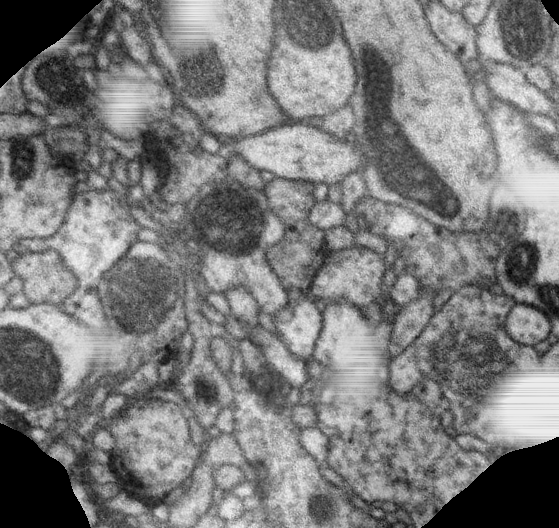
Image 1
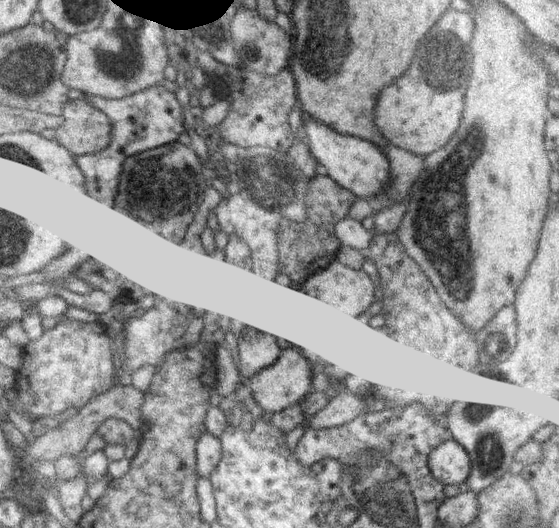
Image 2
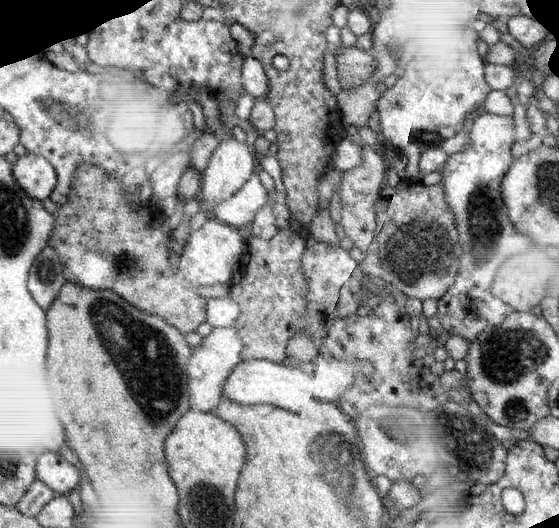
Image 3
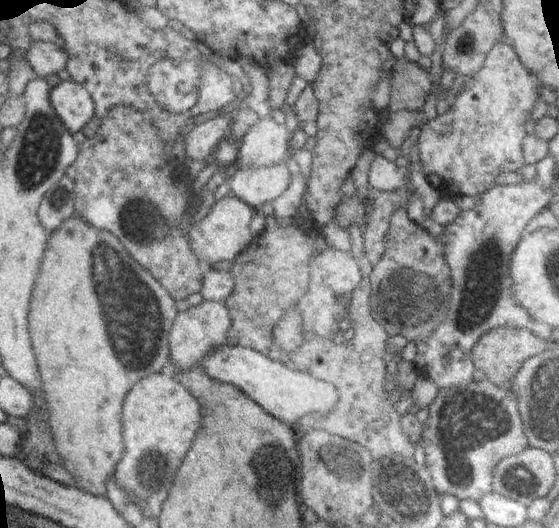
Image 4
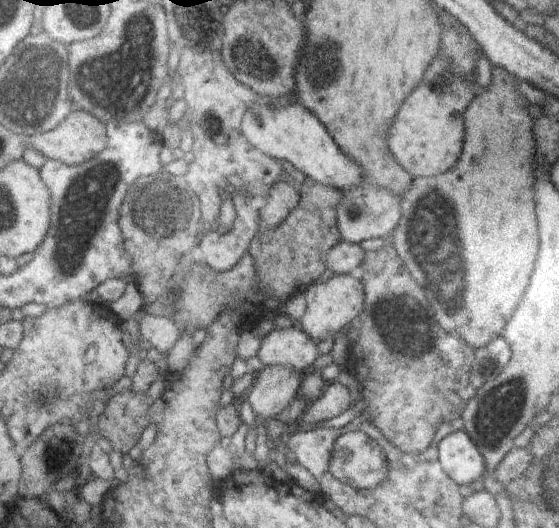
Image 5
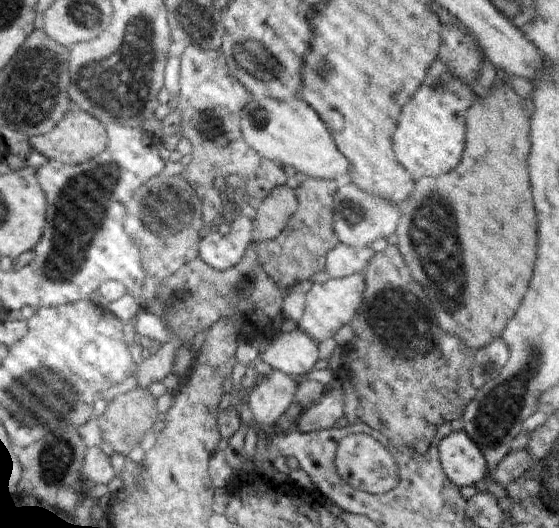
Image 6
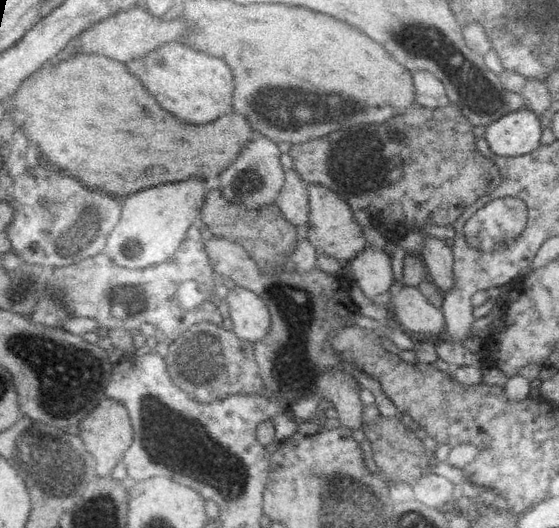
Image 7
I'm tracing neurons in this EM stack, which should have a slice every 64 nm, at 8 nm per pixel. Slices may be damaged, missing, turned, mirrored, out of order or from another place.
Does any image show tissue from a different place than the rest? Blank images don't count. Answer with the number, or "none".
none

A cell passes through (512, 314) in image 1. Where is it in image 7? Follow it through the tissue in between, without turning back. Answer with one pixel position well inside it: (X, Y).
(519, 133)

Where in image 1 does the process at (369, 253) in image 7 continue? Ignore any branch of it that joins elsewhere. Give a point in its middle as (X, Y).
(298, 325)

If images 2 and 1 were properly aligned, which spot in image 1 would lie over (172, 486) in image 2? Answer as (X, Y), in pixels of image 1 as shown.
(308, 496)

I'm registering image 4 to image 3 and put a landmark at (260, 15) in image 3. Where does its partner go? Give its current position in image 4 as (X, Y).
(333, 11)

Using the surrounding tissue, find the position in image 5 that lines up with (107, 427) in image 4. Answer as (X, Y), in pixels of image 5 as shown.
(477, 132)

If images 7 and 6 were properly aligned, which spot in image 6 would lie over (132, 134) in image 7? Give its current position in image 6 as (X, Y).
(370, 89)

